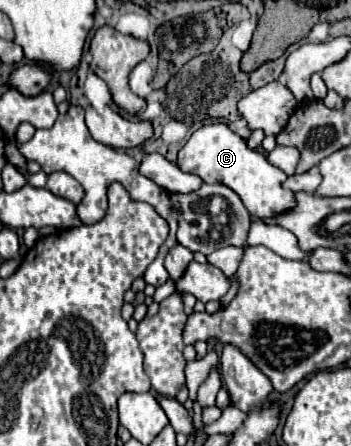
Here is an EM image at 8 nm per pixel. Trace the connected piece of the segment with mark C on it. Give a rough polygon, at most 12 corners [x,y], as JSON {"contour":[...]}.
{"contour":[[226,123],[196,129],[178,167],[224,183],[250,215],[294,209],[288,175]]}

